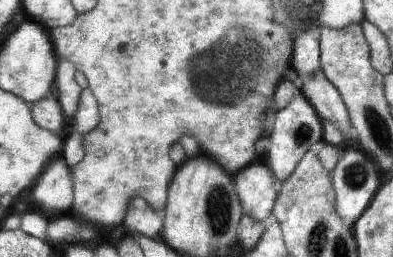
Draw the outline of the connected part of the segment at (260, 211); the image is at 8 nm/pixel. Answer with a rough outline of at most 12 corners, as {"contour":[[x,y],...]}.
{"contour":[[256,160],[236,172],[247,215],[271,217],[274,172]]}

